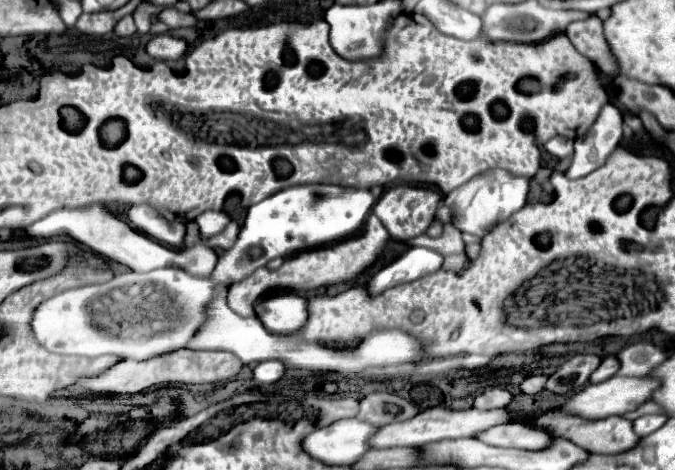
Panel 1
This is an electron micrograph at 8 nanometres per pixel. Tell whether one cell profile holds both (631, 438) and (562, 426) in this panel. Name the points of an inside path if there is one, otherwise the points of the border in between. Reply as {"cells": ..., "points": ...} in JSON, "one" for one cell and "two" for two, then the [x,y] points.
{"cells":"one","points":[[613,445],[573,422]]}

